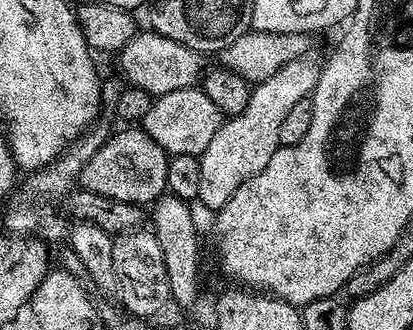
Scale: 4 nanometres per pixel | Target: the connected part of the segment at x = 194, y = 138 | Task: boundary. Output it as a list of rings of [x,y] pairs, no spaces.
[[[195,86],[184,90],[172,90],[157,97],[151,103],[148,114],[144,114],[140,127],[152,138],[152,142],[159,144],[171,157],[176,155],[201,157],[208,142],[212,142],[212,134],[216,134],[223,119],[216,102],[212,102],[212,98],[208,98],[208,94],[204,94],[201,87]]]

